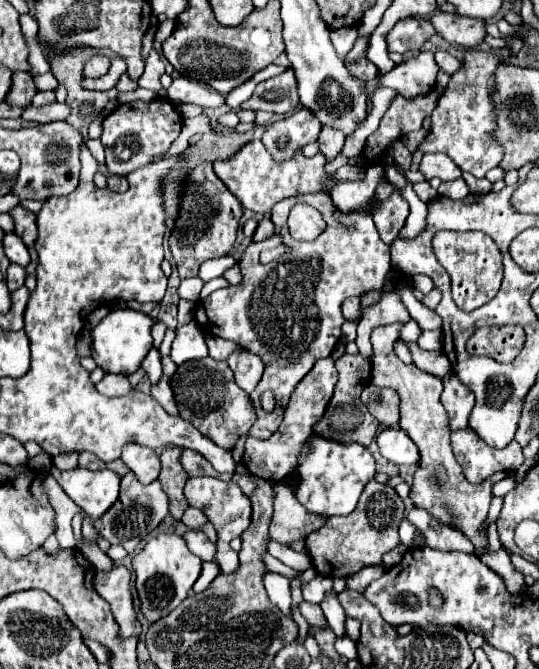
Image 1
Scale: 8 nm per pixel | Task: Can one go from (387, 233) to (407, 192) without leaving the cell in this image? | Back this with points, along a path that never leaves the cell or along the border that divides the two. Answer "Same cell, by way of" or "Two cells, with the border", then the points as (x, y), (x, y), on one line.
Two cells, with the border (400, 191), (401, 196), (408, 202), (409, 205), (409, 215), (406, 224), (404, 225), (404, 228), (400, 231), (400, 234)

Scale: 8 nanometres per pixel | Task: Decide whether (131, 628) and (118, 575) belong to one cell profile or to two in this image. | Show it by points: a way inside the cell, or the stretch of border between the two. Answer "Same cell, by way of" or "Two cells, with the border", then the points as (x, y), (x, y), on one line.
Same cell, by way of (123, 585)

